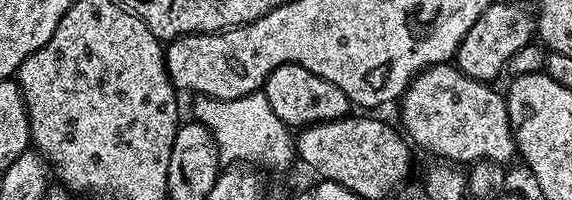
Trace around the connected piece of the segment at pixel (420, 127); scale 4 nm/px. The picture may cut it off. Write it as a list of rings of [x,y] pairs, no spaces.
[[[439,62],[436,66],[427,66],[413,78],[398,100],[399,125],[417,147],[420,145],[436,157],[433,159],[448,164],[471,164],[485,158],[508,164],[512,157],[517,157],[518,151],[512,139],[505,95],[501,91],[499,94],[496,88],[466,76],[455,64]]]

